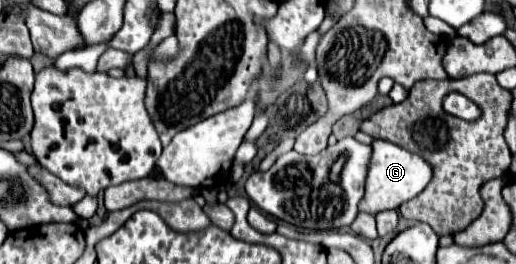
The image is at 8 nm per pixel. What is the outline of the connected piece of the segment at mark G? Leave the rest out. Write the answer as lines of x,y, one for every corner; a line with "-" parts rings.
373,141
371,159
369,159
369,167
367,167
365,195
359,203
359,211
375,215
385,209
399,209
399,205
403,201
417,197
427,187
429,181
431,181
431,167
419,155
405,151
403,147
389,143
389,141

